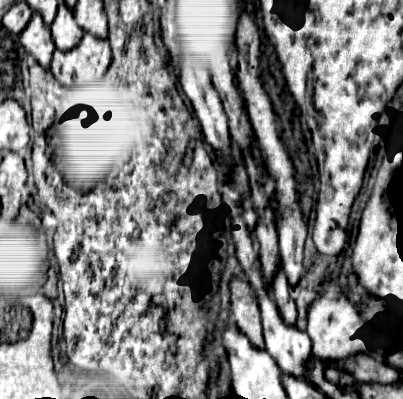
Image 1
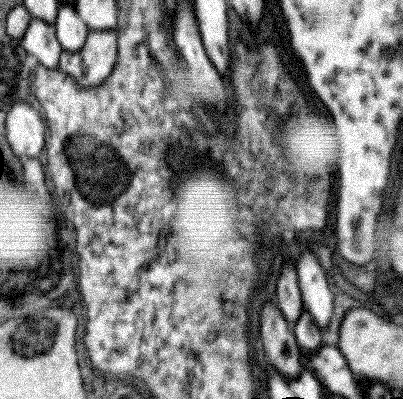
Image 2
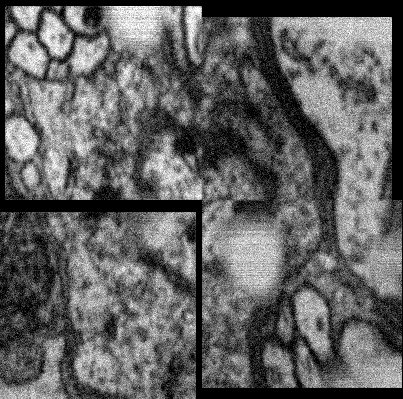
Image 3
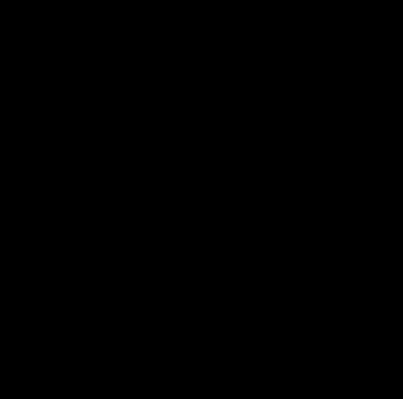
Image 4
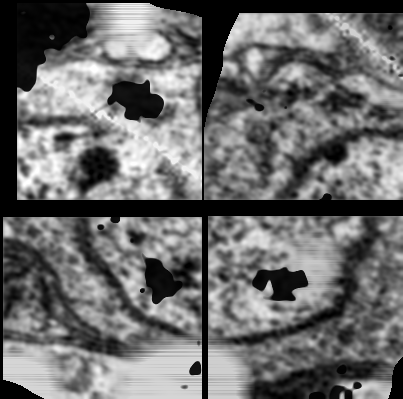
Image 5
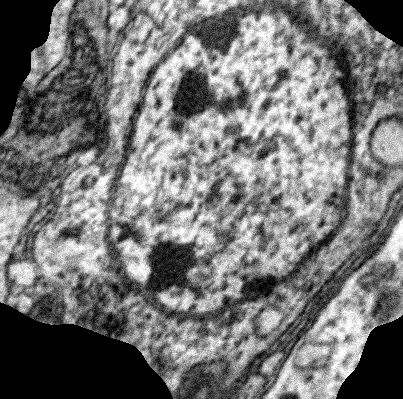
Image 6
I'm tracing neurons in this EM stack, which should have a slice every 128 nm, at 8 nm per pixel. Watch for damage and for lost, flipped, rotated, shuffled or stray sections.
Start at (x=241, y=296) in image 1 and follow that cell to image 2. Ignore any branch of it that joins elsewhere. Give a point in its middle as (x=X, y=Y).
(x=282, y=346)

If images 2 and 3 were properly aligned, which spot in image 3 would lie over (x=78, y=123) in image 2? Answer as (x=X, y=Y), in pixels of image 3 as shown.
(x=72, y=143)

